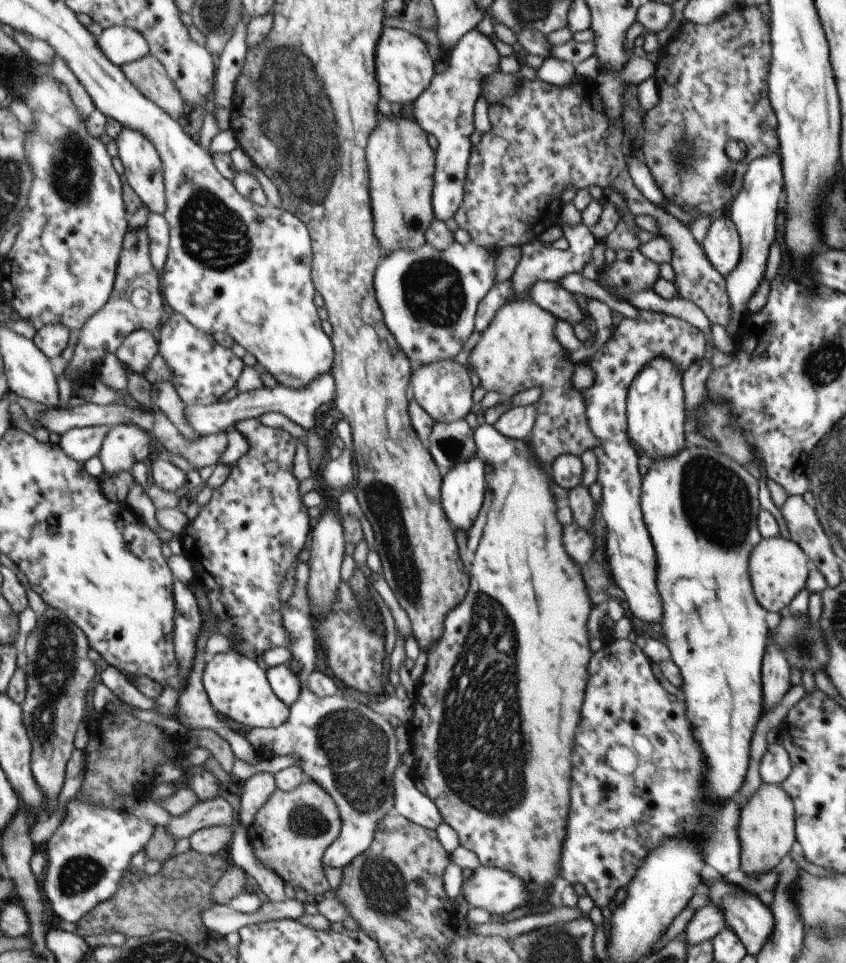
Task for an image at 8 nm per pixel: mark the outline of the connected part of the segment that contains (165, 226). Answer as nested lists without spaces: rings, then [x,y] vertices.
[[[150,213],[145,223],[146,234],[150,240],[150,260],[160,273],[165,268],[170,248],[171,226],[164,215]]]

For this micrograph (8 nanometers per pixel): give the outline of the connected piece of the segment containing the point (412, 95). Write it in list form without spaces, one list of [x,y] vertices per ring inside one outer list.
[[[384,28],[376,50],[376,78],[382,98],[394,107],[406,106],[430,86],[436,73],[436,60],[430,57],[426,43],[419,36],[403,29]]]

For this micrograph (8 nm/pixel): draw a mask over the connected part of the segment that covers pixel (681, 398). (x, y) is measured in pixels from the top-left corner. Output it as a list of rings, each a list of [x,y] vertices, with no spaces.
[[[656,356],[630,384],[626,398],[627,435],[629,440],[634,440],[641,462],[670,458],[685,447],[688,422],[682,377],[683,373],[668,358]]]

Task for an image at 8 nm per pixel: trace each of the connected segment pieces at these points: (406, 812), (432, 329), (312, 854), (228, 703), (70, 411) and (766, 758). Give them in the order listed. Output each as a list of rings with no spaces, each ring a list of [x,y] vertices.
[[[402,764],[394,770],[394,813],[420,826],[436,830],[442,824],[438,806],[419,788],[419,783],[406,772]]]
[[[472,240],[466,244],[454,241],[446,250],[438,250],[428,242],[416,250],[394,250],[378,264],[374,274],[376,300],[384,314],[384,322],[409,358],[413,370],[422,364],[456,358],[475,330],[475,316],[480,301],[495,282],[496,259],[485,247]]]
[[[306,779],[290,792],[277,788],[272,798],[256,813],[248,834],[254,856],[260,864],[273,870],[292,888],[301,888],[311,900],[316,900],[330,891],[322,857],[326,848],[338,838],[341,826],[342,820],[332,796],[328,796],[314,780]]]
[[[234,649],[217,653],[206,663],[202,684],[214,710],[245,728],[277,727],[284,724],[289,716],[288,706],[284,706],[284,702],[274,694],[267,672],[256,660]]]
[[[94,403],[84,404],[78,407],[48,408],[42,413],[38,424],[46,428],[50,433],[63,435],[69,430],[88,426],[114,426],[122,425],[122,422],[136,424],[142,430],[151,431],[154,426],[155,413],[142,412],[138,408],[130,408],[124,404],[108,404],[98,406]]]
[[[779,743],[767,744],[760,762],[760,776],[763,783],[782,784],[792,772],[792,762],[786,749]]]

